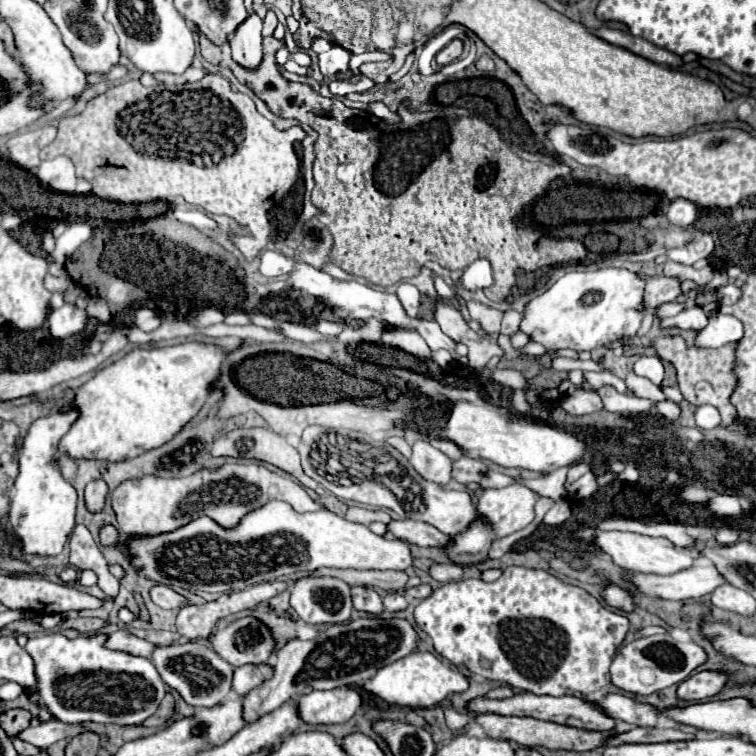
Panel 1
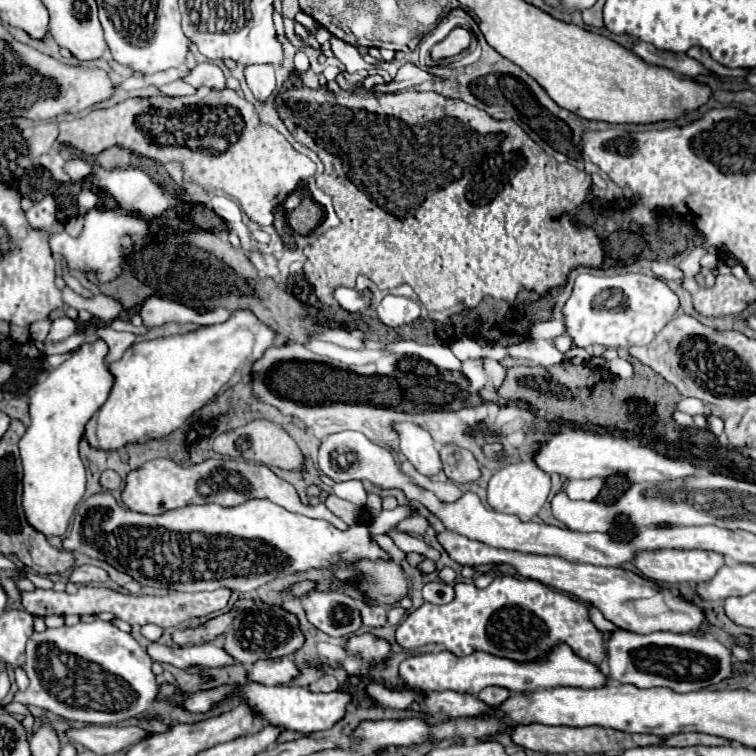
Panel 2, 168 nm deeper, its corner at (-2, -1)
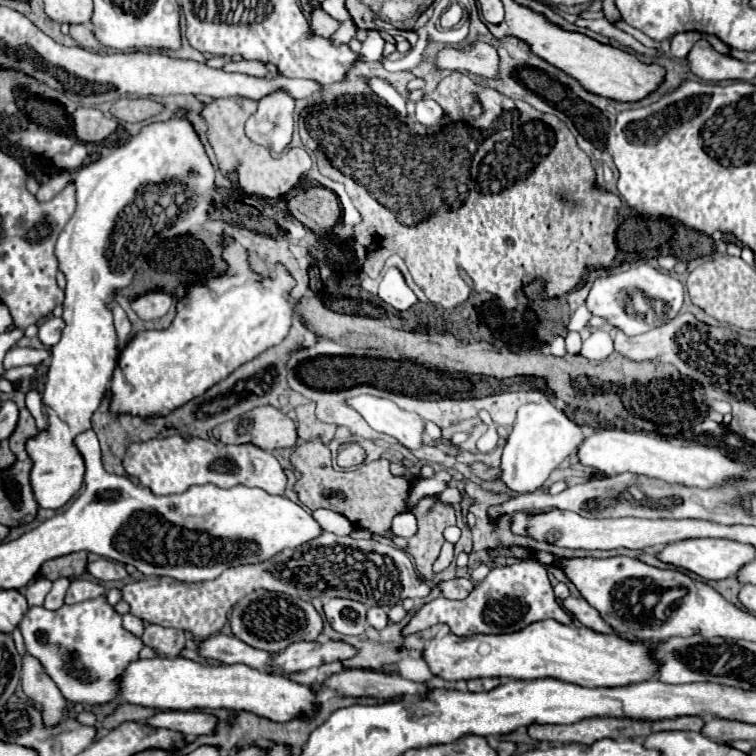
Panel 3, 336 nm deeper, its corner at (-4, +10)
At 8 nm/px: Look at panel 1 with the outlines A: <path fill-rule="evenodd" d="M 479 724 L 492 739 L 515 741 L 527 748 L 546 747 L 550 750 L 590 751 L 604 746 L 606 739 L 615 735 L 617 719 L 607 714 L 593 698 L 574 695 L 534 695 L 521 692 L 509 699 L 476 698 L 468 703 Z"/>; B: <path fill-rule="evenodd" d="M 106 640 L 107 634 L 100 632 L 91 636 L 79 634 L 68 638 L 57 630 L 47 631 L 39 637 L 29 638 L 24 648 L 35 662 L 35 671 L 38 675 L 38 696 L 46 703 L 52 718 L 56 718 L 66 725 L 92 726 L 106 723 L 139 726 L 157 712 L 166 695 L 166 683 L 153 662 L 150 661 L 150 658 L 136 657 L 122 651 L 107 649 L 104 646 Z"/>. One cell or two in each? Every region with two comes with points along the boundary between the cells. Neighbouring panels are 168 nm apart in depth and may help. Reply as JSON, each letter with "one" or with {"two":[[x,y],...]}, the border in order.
{"A":{"two":[[474,715],[487,711],[499,712],[505,715],[532,716],[588,730],[613,730]]},"B":"one"}

